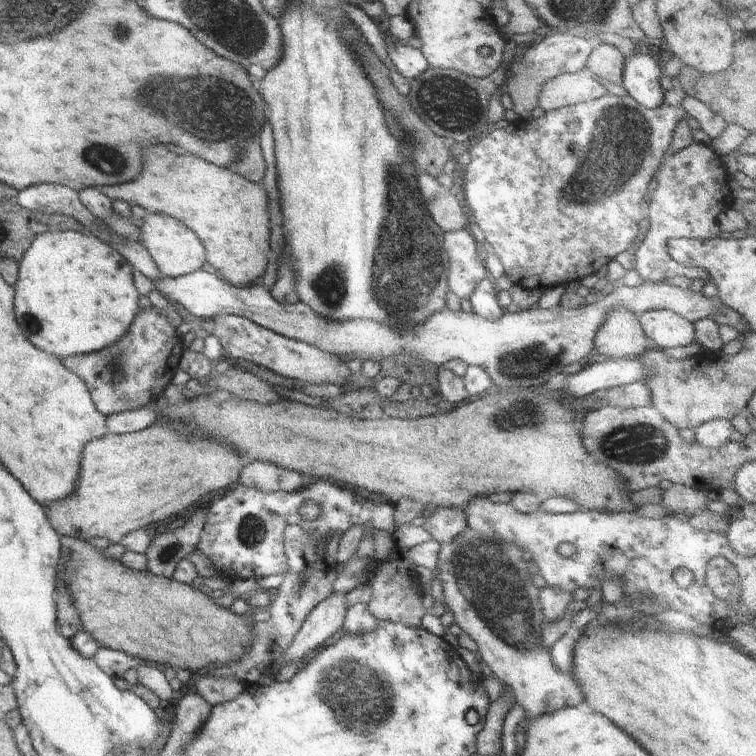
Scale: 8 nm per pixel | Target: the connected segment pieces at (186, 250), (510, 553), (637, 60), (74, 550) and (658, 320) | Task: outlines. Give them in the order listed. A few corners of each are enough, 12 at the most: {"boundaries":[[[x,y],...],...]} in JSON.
{"boundaries":[[[146,214],[140,240],[164,276],[201,270],[204,248],[182,222]],[[470,526],[439,545],[441,601],[540,716],[582,704],[542,644],[547,583]],[[624,58],[622,85],[638,104],[654,109],[670,97],[660,86],[659,61]],[[61,537],[57,584],[101,647],[213,674],[252,615]],[[664,308],[639,316],[651,345],[694,342],[694,325]]]}

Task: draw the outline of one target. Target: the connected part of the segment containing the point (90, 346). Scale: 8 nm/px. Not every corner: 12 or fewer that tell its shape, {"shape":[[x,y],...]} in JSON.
{"shape":[[87,231],[38,234],[16,320],[60,358],[127,333],[133,267]]}

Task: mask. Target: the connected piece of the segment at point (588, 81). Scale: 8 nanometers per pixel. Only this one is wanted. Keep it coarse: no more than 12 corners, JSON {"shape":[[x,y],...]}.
{"shape":[[581,71],[546,80],[538,92],[545,111],[608,94],[610,87]]}

